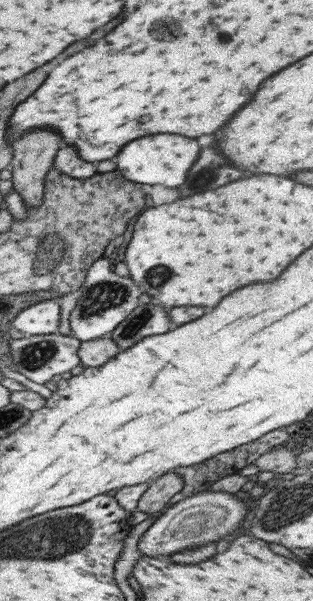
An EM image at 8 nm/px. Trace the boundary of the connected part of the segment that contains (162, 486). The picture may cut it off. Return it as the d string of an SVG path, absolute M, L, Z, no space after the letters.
M174 471L166 472L164 475L149 481L146 491L138 499L136 509L144 513L156 513L162 507L166 507L170 497L178 493L183 486L182 478Z

